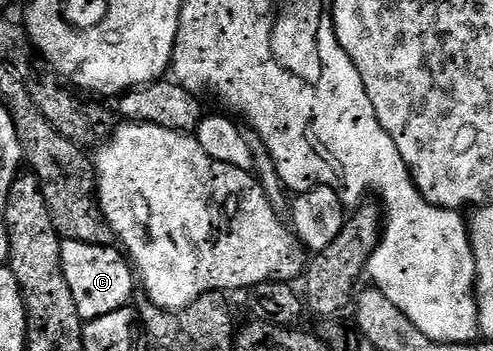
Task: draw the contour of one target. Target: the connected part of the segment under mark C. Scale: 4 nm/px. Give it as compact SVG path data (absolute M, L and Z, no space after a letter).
M83 240L63 241L61 263L65 271L65 283L69 283L69 291L73 291L73 303L77 303L77 315L84 322L89 322L107 315L109 311L124 308L135 289L137 293L137 277L130 260L118 248L115 250L107 245L90 245Z

